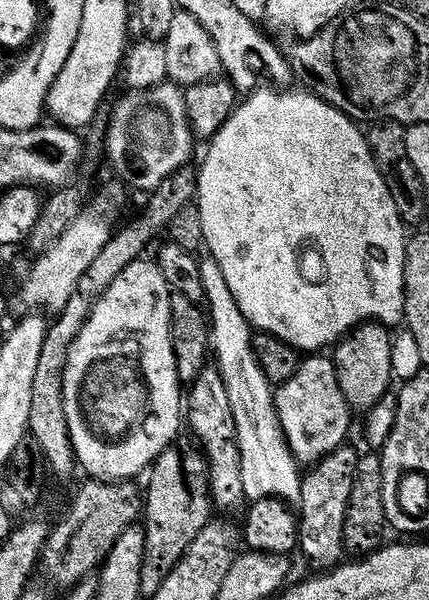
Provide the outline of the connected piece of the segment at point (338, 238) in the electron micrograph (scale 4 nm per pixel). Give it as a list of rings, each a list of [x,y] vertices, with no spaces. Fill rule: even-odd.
[[[262,86],[257,90],[249,93],[245,97],[246,100],[237,105],[234,111],[230,113],[230,117],[224,122],[224,126],[220,126],[220,130],[209,137],[206,148],[206,157],[202,160],[202,165],[196,168],[196,203],[200,210],[200,223],[204,225],[204,238],[206,239],[205,251],[216,258],[216,262],[220,266],[220,270],[224,270],[224,278],[228,282],[228,290],[232,290],[232,298],[236,298],[236,306],[240,306],[240,314],[244,314],[244,318],[248,321],[251,329],[260,332],[271,332],[276,334],[276,338],[280,338],[284,342],[288,342],[292,347],[299,350],[322,350],[327,346],[333,345],[342,339],[351,328],[358,327],[359,324],[367,322],[377,322],[387,326],[394,326],[394,323],[403,319],[402,307],[404,306],[404,254],[406,253],[406,241],[408,239],[407,229],[404,227],[402,215],[396,210],[395,204],[392,203],[392,194],[388,194],[388,186],[384,186],[384,178],[380,178],[380,170],[376,170],[376,162],[372,158],[370,148],[366,144],[366,137],[363,129],[359,127],[355,121],[349,116],[343,114],[339,108],[333,108],[326,100],[320,96],[314,95],[309,90],[301,90],[302,92],[286,92],[290,90],[279,90],[274,86]]]

